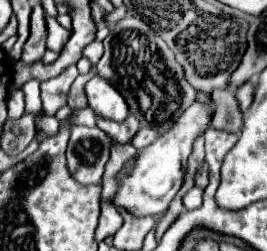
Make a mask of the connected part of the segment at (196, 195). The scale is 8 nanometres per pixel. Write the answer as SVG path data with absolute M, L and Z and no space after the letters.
M192 187L188 193L183 197L183 204L186 209L197 209L203 203L204 189L200 187Z

